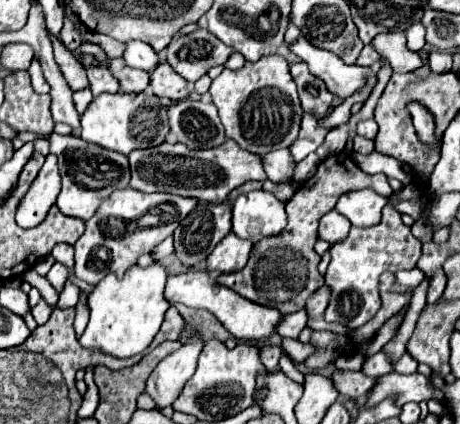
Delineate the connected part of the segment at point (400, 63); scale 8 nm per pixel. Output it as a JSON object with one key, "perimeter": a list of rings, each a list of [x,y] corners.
{"perimeter":[[[388,31],[382,35],[376,35],[372,39],[372,47],[390,63],[394,73],[408,73],[424,65],[424,59],[418,51],[410,51],[406,47],[404,31]]]}

